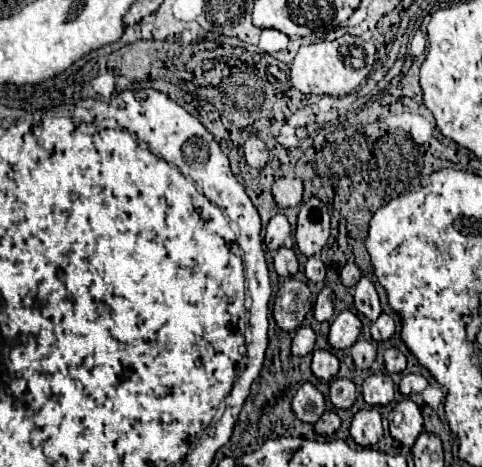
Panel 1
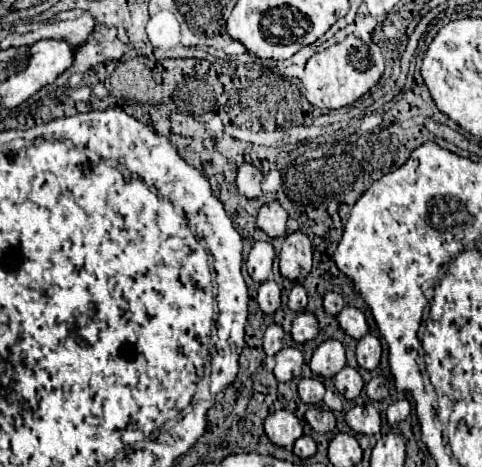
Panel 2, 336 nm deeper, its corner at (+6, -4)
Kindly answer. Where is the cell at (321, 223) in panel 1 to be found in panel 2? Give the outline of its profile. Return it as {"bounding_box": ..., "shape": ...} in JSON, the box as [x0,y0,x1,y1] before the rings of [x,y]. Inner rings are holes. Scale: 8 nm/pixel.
{"bounding_box":[280,232,312,282],"shape":[[[304,232],[286,236],[280,252],[280,274],[292,282],[300,282],[312,268],[312,240]]]}

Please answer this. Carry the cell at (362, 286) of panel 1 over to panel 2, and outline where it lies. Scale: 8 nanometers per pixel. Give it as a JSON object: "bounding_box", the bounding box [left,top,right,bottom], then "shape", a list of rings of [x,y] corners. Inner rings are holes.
{"bounding_box":[338,306,368,338],"shape":[[[346,306],[340,314],[338,314],[338,322],[340,322],[340,328],[352,336],[352,338],[362,338],[368,334],[368,322],[366,322],[366,316],[362,310],[354,308],[354,306]]]}

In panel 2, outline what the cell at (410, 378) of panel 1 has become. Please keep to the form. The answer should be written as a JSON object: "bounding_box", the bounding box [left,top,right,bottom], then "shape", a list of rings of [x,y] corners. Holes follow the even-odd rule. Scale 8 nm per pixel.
{"bounding_box":[386,398,410,426],"shape":[[[406,398],[392,402],[392,404],[388,406],[388,410],[386,410],[386,418],[388,418],[388,424],[390,424],[390,426],[400,424],[402,420],[406,420],[408,414],[410,414],[410,402],[408,402]]]}

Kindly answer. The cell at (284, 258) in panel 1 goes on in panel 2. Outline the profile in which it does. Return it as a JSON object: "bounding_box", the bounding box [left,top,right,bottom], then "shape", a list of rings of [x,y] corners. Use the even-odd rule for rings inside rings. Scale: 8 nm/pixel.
{"bounding_box":[256,280,280,314],"shape":[[[266,280],[264,284],[260,284],[256,300],[264,314],[276,312],[276,308],[280,306],[280,286],[274,280]]]}

